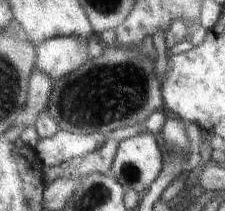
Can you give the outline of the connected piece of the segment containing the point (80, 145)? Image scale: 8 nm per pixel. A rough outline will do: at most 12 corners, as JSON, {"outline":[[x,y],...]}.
{"outline":[[62,129],[41,138],[36,152],[48,167],[100,150],[108,135]]}

